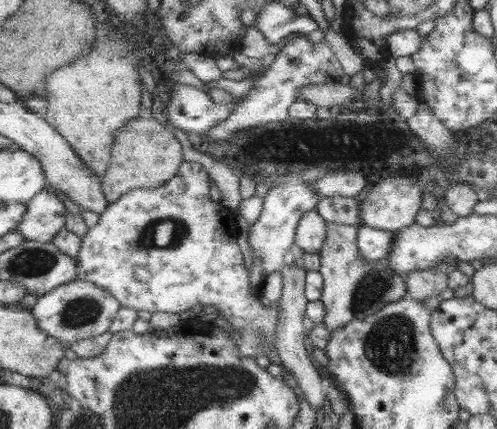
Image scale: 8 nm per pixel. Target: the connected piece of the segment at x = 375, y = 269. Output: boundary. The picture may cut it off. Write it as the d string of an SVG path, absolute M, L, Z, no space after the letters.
M326 223L325 240L317 254L317 272L323 279L319 300L325 311L321 322L330 332L350 320L376 313L383 305L402 298L405 293L404 276L387 269L386 256L382 260L367 261L359 255L355 244L356 232L357 226Z

